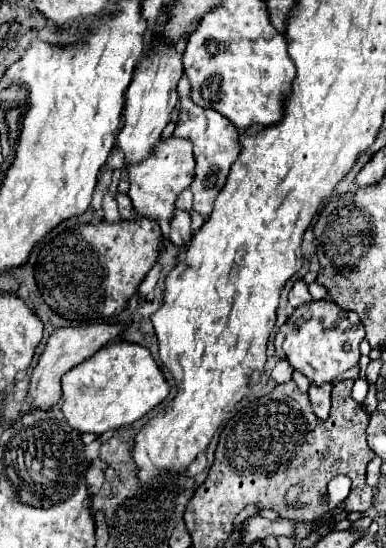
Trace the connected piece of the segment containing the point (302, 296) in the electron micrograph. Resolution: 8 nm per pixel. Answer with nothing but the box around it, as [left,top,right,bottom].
[289,280,313,308]

